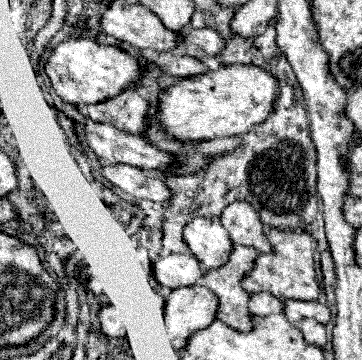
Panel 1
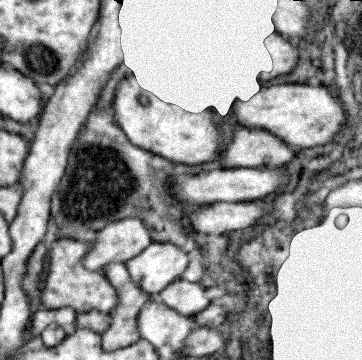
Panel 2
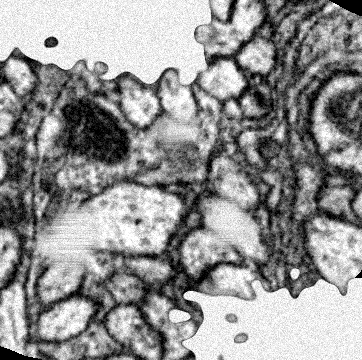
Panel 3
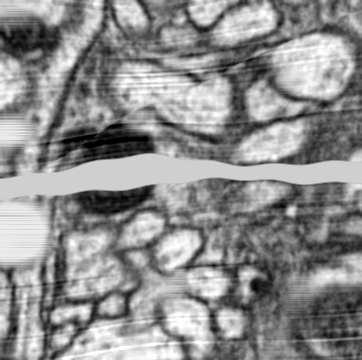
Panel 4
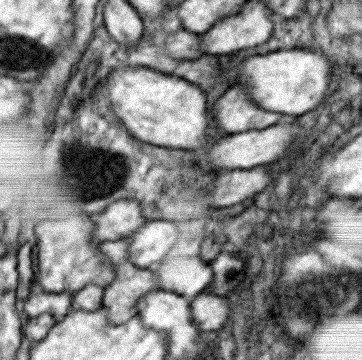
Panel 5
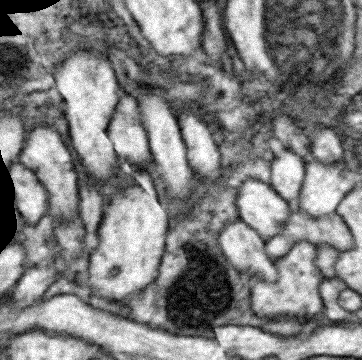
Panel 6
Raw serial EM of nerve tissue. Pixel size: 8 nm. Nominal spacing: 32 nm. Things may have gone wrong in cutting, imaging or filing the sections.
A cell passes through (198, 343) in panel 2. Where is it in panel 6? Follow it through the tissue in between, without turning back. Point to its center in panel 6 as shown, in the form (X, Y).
(327, 146)

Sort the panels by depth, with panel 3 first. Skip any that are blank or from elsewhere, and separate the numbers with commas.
3, 5, 4, 1, 6, 2

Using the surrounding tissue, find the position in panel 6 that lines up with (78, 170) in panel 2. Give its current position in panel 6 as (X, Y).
(193, 324)

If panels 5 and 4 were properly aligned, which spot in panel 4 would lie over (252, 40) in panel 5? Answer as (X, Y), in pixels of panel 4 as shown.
(261, 31)

